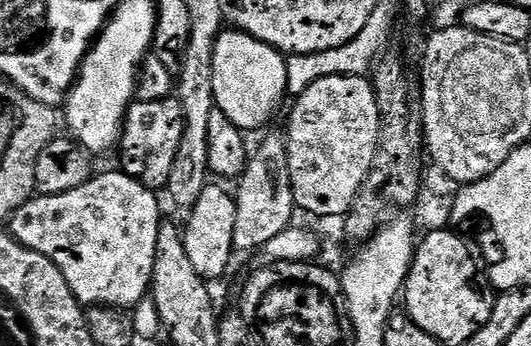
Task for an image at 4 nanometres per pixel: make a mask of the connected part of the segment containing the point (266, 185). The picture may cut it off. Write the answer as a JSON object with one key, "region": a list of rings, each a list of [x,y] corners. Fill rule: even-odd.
{"region":[[[279,132],[269,133],[248,159],[245,172],[237,180],[239,192],[234,193],[236,228],[233,230],[235,248],[241,253],[254,248],[263,250],[271,238],[291,227],[297,215],[295,195],[288,174],[288,139]]]}

